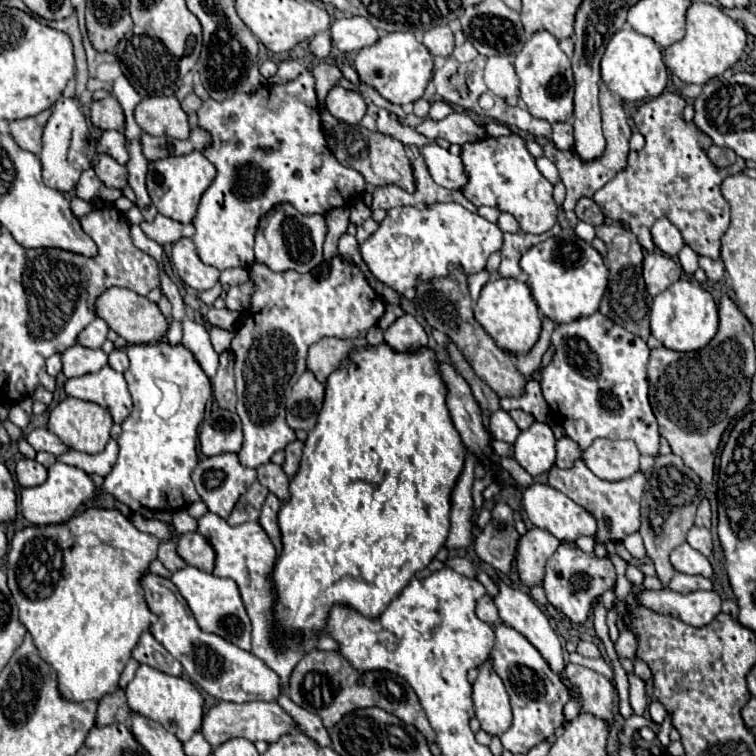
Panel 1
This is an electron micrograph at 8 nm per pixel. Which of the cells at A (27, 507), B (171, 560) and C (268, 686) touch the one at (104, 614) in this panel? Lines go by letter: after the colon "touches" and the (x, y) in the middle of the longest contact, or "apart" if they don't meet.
A: touches (60, 523)
B: touches (158, 549)
C: touches (144, 601)

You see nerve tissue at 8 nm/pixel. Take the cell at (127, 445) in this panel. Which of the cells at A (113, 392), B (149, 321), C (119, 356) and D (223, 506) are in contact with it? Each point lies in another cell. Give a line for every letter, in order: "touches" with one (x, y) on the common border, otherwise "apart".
A: touches (130, 397)
B: touches (145, 343)
C: touches (127, 359)
D: touches (192, 479)

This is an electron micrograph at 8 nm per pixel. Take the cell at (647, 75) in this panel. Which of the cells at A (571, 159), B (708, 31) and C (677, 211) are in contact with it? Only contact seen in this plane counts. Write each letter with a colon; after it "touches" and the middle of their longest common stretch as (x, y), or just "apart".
A: touches (612, 93)
B: touches (664, 62)
C: touches (652, 98)

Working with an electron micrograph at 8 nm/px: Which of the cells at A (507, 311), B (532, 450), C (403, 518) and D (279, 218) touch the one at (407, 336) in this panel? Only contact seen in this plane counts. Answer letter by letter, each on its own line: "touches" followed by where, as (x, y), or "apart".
A: apart
B: apart
C: touches (402, 352)
D: apart

